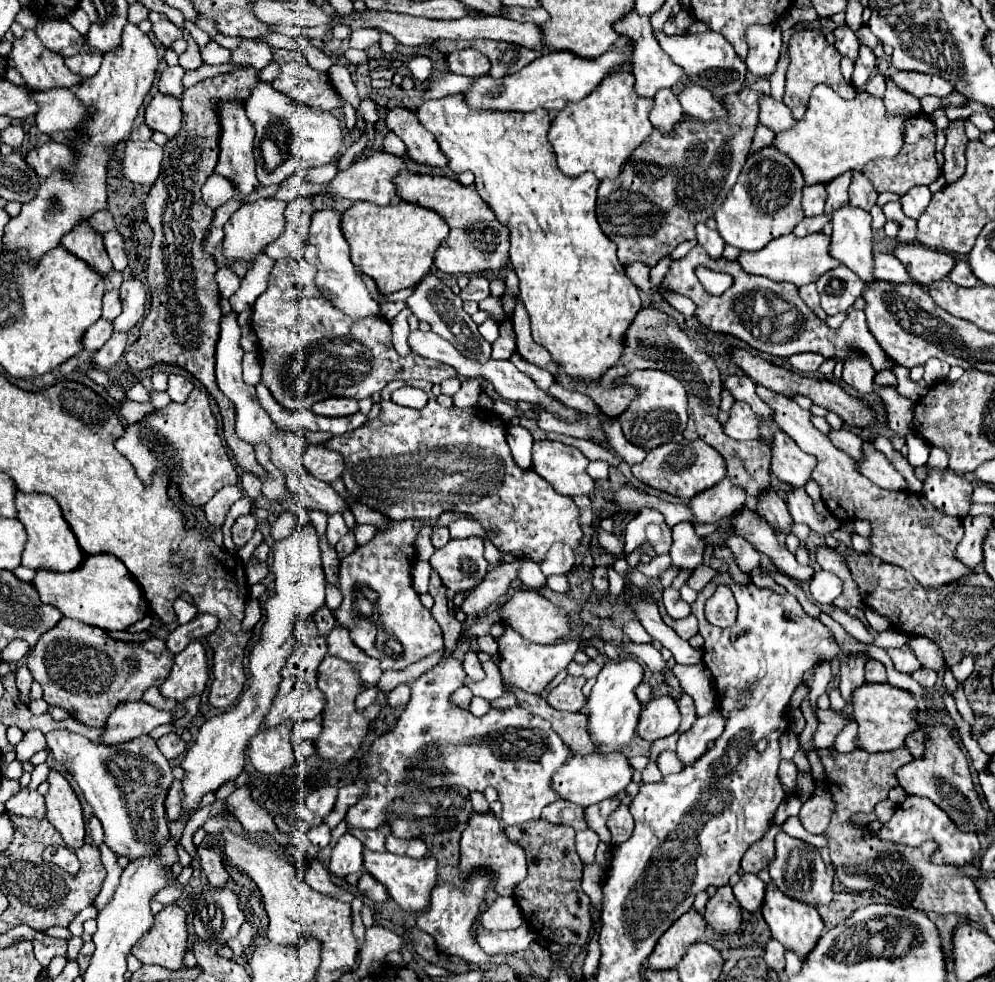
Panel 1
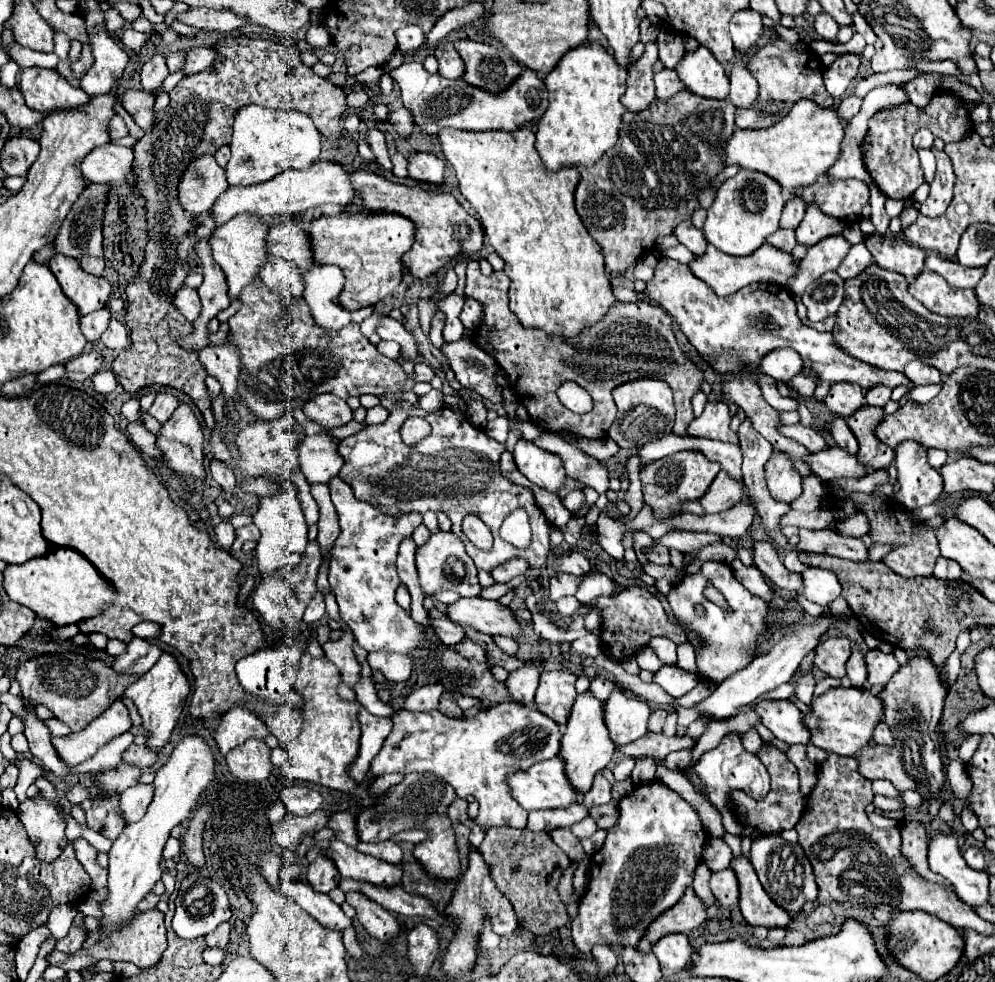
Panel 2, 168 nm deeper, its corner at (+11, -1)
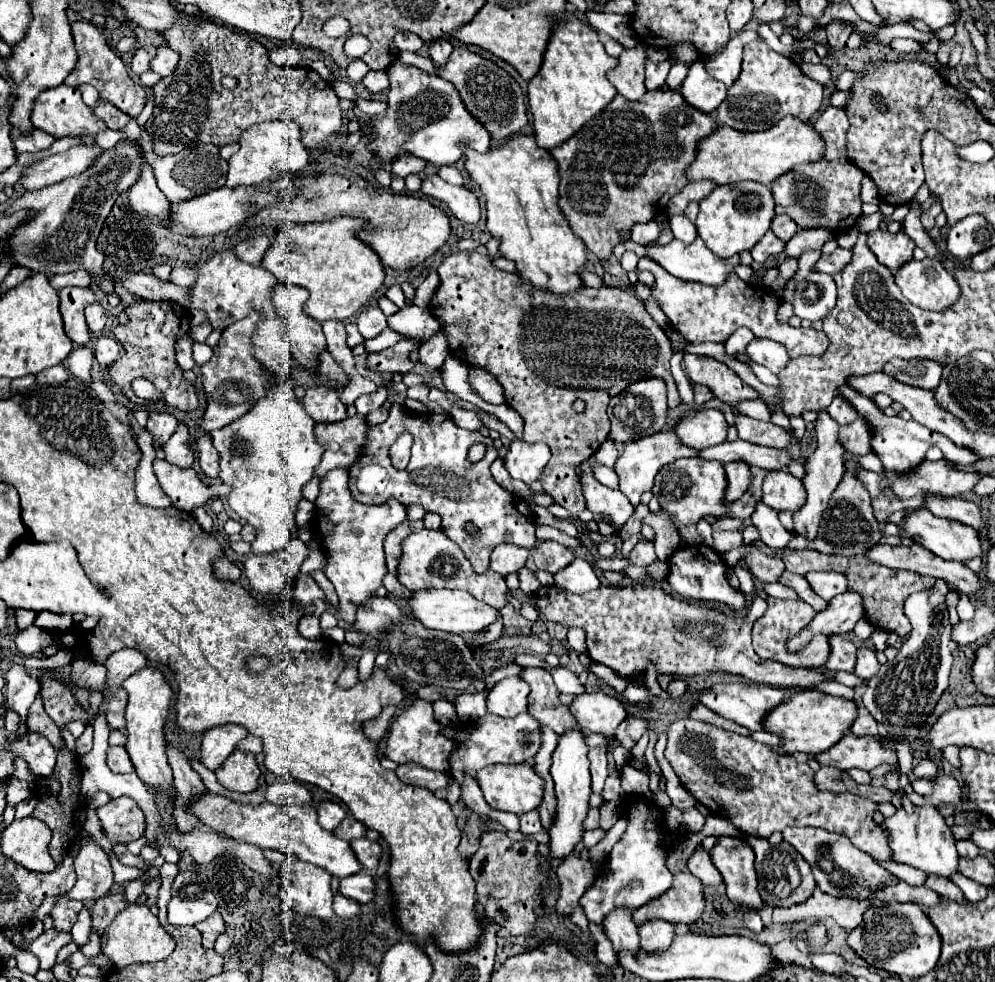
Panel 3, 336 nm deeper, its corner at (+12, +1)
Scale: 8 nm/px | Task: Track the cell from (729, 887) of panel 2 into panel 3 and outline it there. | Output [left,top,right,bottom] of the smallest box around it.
[688,852,724,888]

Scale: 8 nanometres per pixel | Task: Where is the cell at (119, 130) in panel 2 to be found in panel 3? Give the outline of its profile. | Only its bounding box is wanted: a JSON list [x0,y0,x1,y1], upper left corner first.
[30,86,108,138]

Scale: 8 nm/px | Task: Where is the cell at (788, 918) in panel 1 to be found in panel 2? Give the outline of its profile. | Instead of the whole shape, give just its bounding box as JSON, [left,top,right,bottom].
[731,856,791,926]

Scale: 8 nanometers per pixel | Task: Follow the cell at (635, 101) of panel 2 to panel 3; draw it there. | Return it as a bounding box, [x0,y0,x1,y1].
[608,42,646,102]

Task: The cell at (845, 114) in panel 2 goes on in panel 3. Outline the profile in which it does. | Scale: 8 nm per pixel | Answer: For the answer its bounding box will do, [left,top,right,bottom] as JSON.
[772,106,862,232]

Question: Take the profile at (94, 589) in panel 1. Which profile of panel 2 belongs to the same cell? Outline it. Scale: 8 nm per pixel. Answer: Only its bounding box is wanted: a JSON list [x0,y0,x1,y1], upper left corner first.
[3,548,115,626]

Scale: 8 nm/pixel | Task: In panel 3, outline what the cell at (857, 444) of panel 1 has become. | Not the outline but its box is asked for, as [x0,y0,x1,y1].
[736,416,798,448]

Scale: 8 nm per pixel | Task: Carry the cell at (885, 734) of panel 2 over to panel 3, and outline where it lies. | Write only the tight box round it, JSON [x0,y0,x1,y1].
[850,706,880,736]

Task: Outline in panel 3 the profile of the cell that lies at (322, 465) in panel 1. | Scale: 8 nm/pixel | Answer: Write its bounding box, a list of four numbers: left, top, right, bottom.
[314,416,368,478]

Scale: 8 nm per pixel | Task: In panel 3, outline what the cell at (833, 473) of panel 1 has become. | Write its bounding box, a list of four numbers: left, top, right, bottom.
[684,354,760,418]

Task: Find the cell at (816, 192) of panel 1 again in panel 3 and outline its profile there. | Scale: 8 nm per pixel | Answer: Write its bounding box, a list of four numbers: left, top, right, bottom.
[772,214,798,242]

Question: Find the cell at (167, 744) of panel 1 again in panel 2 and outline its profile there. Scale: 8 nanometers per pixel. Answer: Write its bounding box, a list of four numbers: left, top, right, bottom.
[121,744,157,768]

